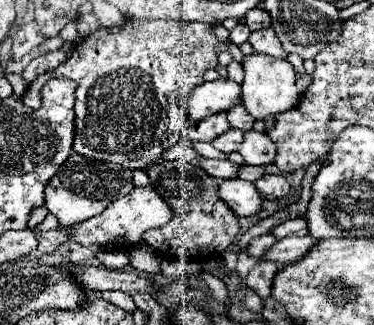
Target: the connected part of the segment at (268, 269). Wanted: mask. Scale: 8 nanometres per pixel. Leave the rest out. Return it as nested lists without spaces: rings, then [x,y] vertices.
[[[262,261],[258,265],[254,265],[254,269],[248,273],[246,279],[246,287],[252,289],[262,301],[266,301],[270,297],[270,287],[272,287],[272,279],[276,275],[276,271],[280,271],[284,265],[280,263],[270,263],[270,261]]]

